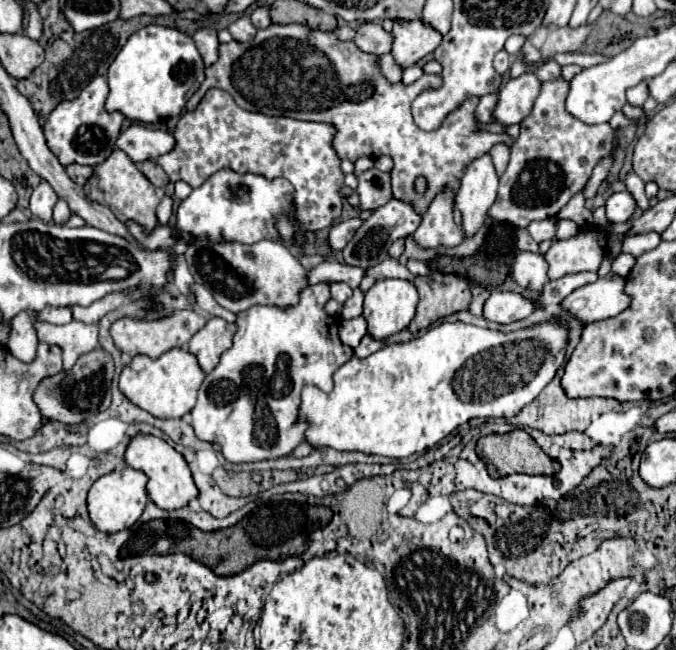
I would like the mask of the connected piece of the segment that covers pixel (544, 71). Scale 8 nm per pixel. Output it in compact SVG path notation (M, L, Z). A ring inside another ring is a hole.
M546 62L542 68L536 70L536 76L540 82L546 82L546 80L552 80L552 78L558 78L560 76L560 66L556 62Z

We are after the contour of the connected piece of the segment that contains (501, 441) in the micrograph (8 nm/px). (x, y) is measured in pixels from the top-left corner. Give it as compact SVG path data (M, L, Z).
M512 430L508 434L490 434L478 440L478 456L496 470L496 476L522 474L556 474L561 465L544 454L524 430Z

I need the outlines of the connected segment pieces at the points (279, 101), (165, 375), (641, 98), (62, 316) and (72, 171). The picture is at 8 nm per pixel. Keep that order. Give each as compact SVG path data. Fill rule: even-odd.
M270 24L264 30L258 30L256 38L250 42L228 42L220 44L220 56L218 62L206 68L206 80L202 82L200 90L186 102L186 110L194 110L202 96L210 88L220 88L226 90L240 108L250 110L250 112L260 112L266 116L290 116L298 120L314 120L314 122L328 122L336 126L336 136L334 136L334 148L338 152L341 160L356 162L362 156L368 156L376 160L378 156L386 154L394 162L391 171L391 187L393 196L398 200L412 202L420 214L426 212L428 204L434 200L434 196L444 188L450 186L452 190L458 190L460 178L466 170L466 166L486 154L496 142L506 142L512 144L512 138L508 134L490 134L490 132L476 132L476 122L474 122L474 108L478 104L478 98L466 100L458 110L452 110L440 128L436 130L420 130L412 118L412 100L424 92L424 90L438 90L440 88L440 76L424 74L420 80L414 84L390 84L388 78L384 78L382 68L380 68L380 58L376 54L364 54L356 42L352 40L340 40L334 32L322 32L322 30L312 30L308 26L300 24ZM416 178L426 178L428 188L426 192L416 192Z
M172 348L160 358L148 358L144 354L134 356L120 374L120 392L130 402L158 418L182 418L194 408L202 380L204 370L200 370L196 356L184 348Z
M644 80L644 82L640 82L640 84L632 86L632 88L628 88L628 102L630 104L642 106L646 102L646 98L648 98L648 80Z
M48 306L44 308L40 314L40 320L46 320L50 324L68 324L72 322L72 310L68 306L62 306L62 308L56 308L56 306Z
M72 164L72 166L66 166L66 172L68 172L68 176L76 182L76 184L84 184L90 176L92 176L92 166L80 166L80 164Z

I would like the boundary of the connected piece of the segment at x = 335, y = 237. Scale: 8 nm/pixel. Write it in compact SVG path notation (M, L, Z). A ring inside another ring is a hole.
M350 218L350 220L342 220L338 224L332 226L330 230L330 236L328 236L328 244L332 250L342 250L350 240L352 240L352 234L364 224L362 218Z

